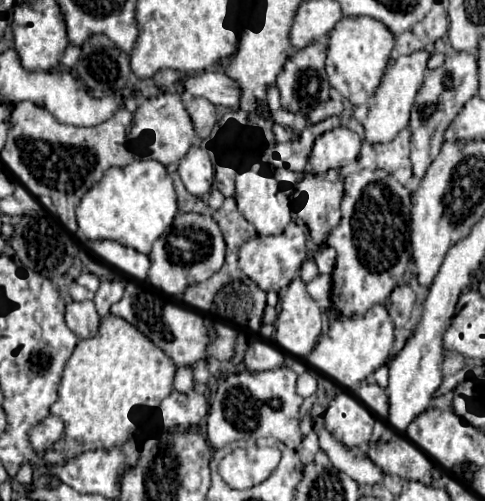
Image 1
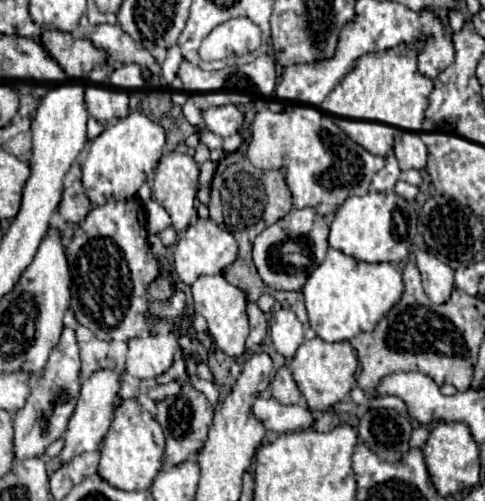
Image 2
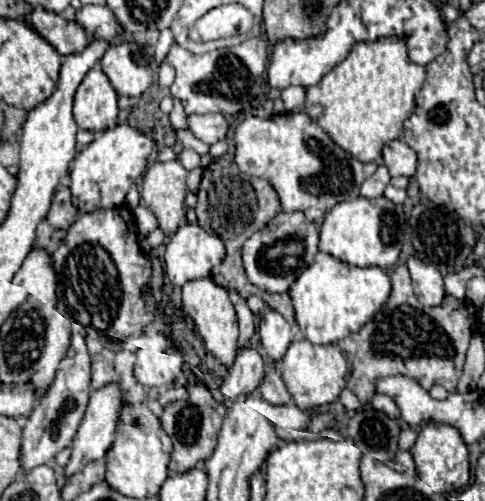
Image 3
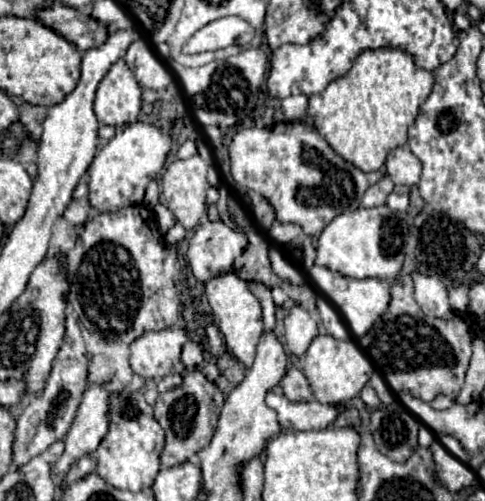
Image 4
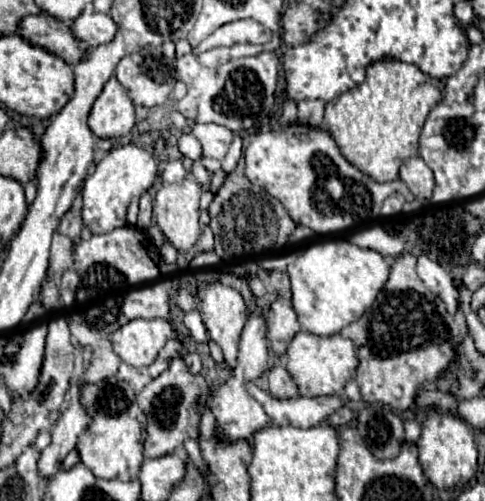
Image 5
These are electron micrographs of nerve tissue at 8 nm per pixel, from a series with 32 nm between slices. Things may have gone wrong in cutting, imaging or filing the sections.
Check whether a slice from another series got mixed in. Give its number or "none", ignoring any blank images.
none

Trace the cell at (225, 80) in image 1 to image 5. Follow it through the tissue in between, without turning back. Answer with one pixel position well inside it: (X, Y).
(304, 413)

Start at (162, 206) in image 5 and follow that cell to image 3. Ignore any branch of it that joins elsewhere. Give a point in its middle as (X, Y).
(165, 184)

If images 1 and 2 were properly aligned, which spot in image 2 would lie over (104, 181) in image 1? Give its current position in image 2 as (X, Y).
(379, 317)

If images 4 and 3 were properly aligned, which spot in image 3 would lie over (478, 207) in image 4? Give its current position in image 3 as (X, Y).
(474, 199)

